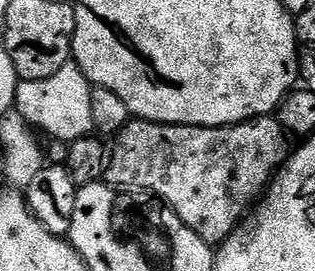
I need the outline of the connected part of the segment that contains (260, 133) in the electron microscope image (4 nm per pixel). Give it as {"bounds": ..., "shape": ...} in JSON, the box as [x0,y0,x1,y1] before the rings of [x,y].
{"bounds":[103,117,291,245],"shape":[[[277,117],[249,119],[230,127],[184,127],[178,123],[148,123],[146,119],[137,119],[116,136],[117,144],[108,152],[103,179],[111,187],[143,191],[160,199],[204,243],[220,245],[241,226],[247,212],[262,198],[261,190],[264,187],[266,190],[284,167],[291,154],[289,140],[289,131]]]}

